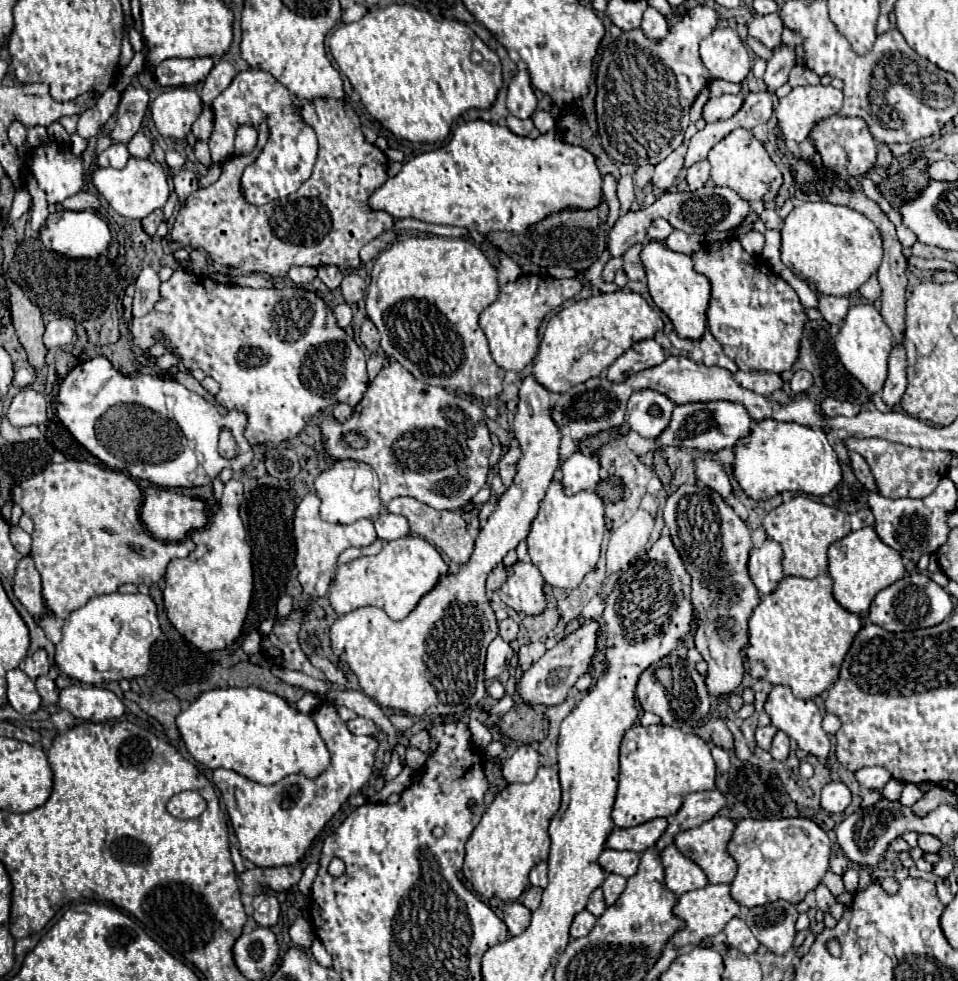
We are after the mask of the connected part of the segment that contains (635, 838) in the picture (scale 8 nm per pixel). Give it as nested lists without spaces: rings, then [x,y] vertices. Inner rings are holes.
[[[654,818],[652,822],[644,822],[634,827],[614,828],[606,840],[606,848],[632,850],[642,854],[660,840],[666,826],[668,826],[666,818]]]

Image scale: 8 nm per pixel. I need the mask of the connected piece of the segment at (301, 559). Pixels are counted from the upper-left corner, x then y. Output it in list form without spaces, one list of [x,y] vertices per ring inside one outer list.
[[[308,492],[294,512],[294,540],[296,540],[296,570],[298,570],[298,582],[306,594],[312,598],[322,598],[328,592],[330,580],[336,570],[338,556],[350,548],[350,546],[370,546],[376,540],[376,532],[372,526],[372,520],[358,520],[354,524],[328,524],[318,514],[320,498],[312,492]]]

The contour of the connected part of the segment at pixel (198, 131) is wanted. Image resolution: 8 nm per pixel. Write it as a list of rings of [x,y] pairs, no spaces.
[[[204,106],[200,118],[198,118],[198,120],[194,122],[194,126],[192,126],[192,132],[194,132],[194,136],[196,136],[198,140],[208,142],[212,130],[214,130],[214,114],[212,114],[212,110],[210,110],[208,106]]]

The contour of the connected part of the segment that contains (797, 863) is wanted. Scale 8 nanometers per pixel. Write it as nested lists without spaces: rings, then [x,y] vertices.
[[[808,818],[784,820],[740,820],[728,842],[728,854],[736,860],[736,878],[730,884],[732,900],[744,908],[764,906],[774,900],[798,904],[818,886],[828,870],[830,840],[826,832]]]

